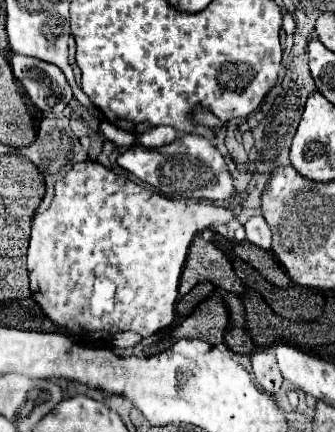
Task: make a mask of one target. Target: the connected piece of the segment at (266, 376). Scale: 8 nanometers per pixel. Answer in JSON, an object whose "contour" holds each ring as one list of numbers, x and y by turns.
{"contour":[[270,349,258,351,252,355,252,369,254,369,254,379,260,389,266,393,278,393,284,377,278,369,278,363,274,359,274,353]]}

